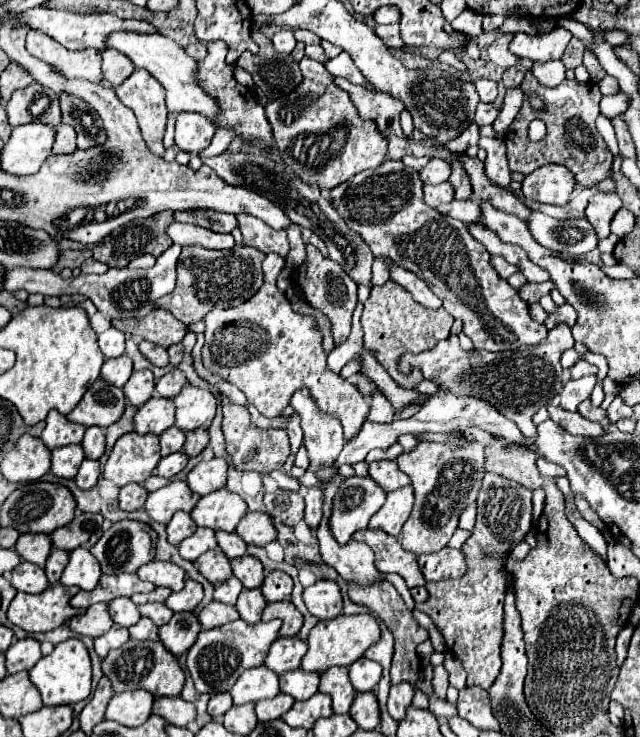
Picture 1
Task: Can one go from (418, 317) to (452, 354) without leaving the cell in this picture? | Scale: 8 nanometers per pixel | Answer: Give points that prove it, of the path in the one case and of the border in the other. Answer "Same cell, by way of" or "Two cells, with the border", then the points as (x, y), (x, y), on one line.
Two cells, with the border (418, 354), (433, 349), (441, 340), (447, 339), (451, 335)

